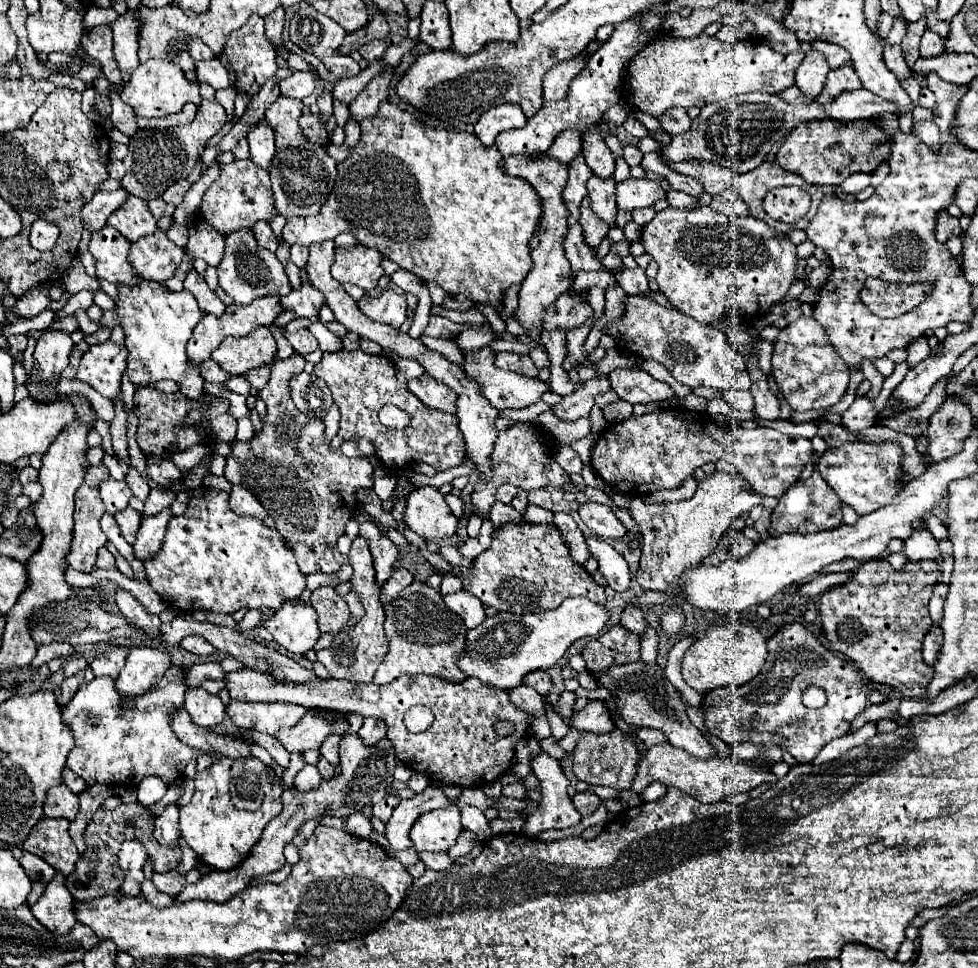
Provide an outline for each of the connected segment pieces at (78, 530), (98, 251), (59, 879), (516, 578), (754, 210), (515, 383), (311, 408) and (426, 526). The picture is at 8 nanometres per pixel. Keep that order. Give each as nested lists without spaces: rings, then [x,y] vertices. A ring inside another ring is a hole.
[[[103,464],[101,466],[89,466],[85,470],[83,484],[75,492],[75,530],[73,530],[73,544],[71,544],[71,552],[67,554],[67,562],[69,562],[71,568],[81,570],[81,572],[91,572],[95,568],[97,550],[107,542],[107,538],[105,538],[105,534],[101,532],[101,526],[99,526],[99,520],[105,514],[105,506],[99,498],[99,486],[105,478],[109,478],[109,474],[107,474]]]
[[[105,224],[101,230],[91,234],[89,250],[95,258],[95,268],[97,268],[97,278],[105,278],[109,282],[123,282],[123,284],[133,284],[137,280],[137,274],[129,270],[127,254],[129,254],[129,242],[113,230],[113,226]]]
[[[59,872],[47,884],[47,890],[37,904],[31,906],[35,918],[55,934],[67,934],[77,922],[75,918],[75,898],[65,884],[65,876]]]
[[[503,524],[493,532],[493,542],[489,550],[481,552],[479,558],[473,560],[471,568],[453,568],[455,576],[463,582],[463,590],[477,596],[485,606],[493,606],[497,612],[513,612],[513,614],[525,614],[525,612],[543,612],[557,608],[565,598],[569,596],[585,596],[597,602],[599,606],[605,606],[605,590],[599,586],[583,566],[575,564],[569,556],[569,550],[561,538],[561,532],[555,524]]]
[[[765,162],[765,166],[759,166],[757,170],[751,170],[745,174],[733,174],[732,188],[749,204],[751,216],[765,220],[767,224],[771,222],[771,218],[763,210],[763,198],[775,186],[815,188],[815,186],[809,186],[801,176],[781,170],[781,166],[777,166],[775,162]]]
[[[481,348],[479,352],[467,352],[465,354],[465,364],[463,364],[463,370],[475,378],[477,382],[483,384],[481,392],[483,396],[491,402],[491,406],[495,406],[497,410],[503,410],[503,408],[511,408],[511,410],[519,410],[519,408],[527,408],[531,404],[535,404],[537,400],[541,400],[541,396],[545,392],[549,392],[549,382],[541,382],[539,378],[527,378],[523,374],[515,374],[515,372],[505,372],[505,370],[499,370],[493,366],[493,360],[495,360],[495,352],[491,352],[489,348]]]
[[[301,372],[289,382],[289,388],[291,388],[293,404],[297,406],[299,412],[321,420],[327,416],[333,404],[333,398],[329,394],[329,388],[323,382],[319,382],[319,378],[315,378],[313,374]]]
[[[433,486],[415,488],[407,498],[405,522],[425,540],[451,538],[457,532],[457,518],[443,494]]]

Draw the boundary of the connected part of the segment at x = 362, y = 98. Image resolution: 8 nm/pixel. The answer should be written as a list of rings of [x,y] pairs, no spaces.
[[[391,68],[383,72],[379,78],[373,78],[367,88],[349,104],[349,114],[357,124],[361,124],[365,118],[373,118],[377,114],[379,104],[387,98],[387,88],[389,88],[389,76]]]

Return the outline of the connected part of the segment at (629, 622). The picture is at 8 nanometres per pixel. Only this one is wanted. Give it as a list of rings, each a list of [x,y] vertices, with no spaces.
[[[629,606],[629,608],[623,610],[623,614],[621,614],[621,626],[625,626],[627,630],[637,632],[639,636],[643,636],[645,624],[647,624],[647,620],[645,620],[643,612],[637,606]]]

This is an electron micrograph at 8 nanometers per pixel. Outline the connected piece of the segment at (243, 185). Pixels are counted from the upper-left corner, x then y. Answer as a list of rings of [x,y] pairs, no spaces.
[[[235,160],[231,164],[221,166],[221,176],[203,194],[203,202],[199,210],[199,218],[209,222],[223,236],[241,228],[253,230],[257,222],[261,220],[271,222],[275,216],[277,216],[277,208],[271,192],[269,172],[261,170],[259,166],[253,166],[251,160]]]

